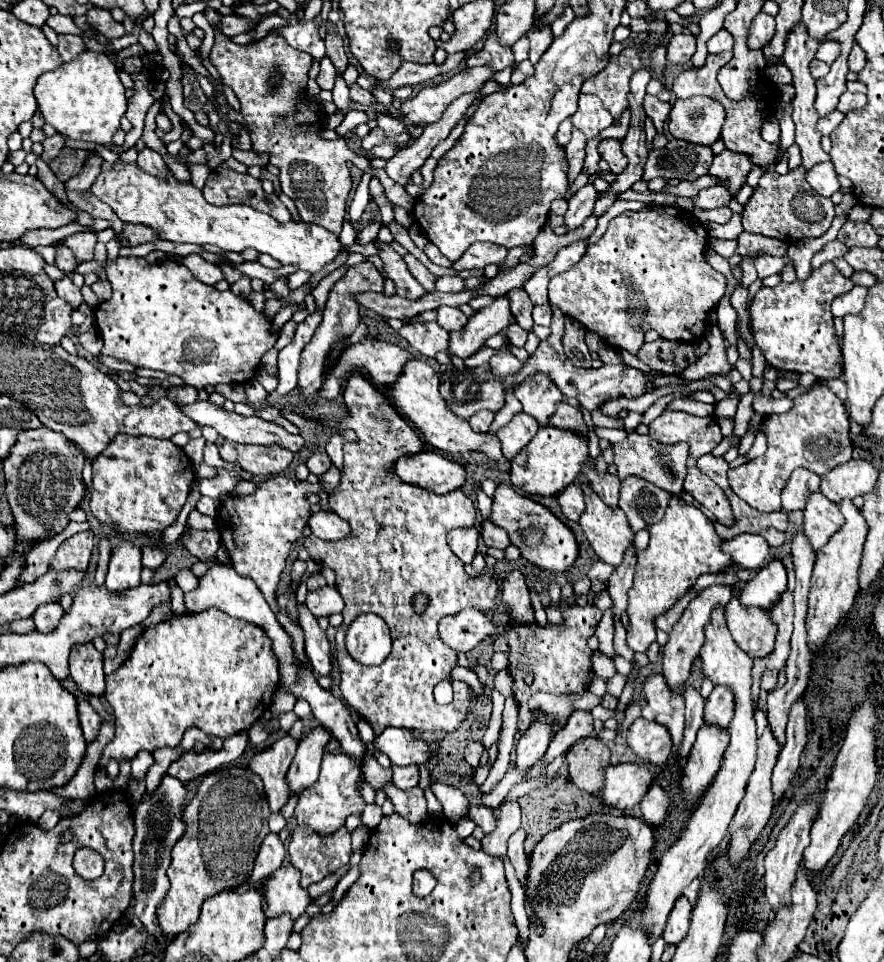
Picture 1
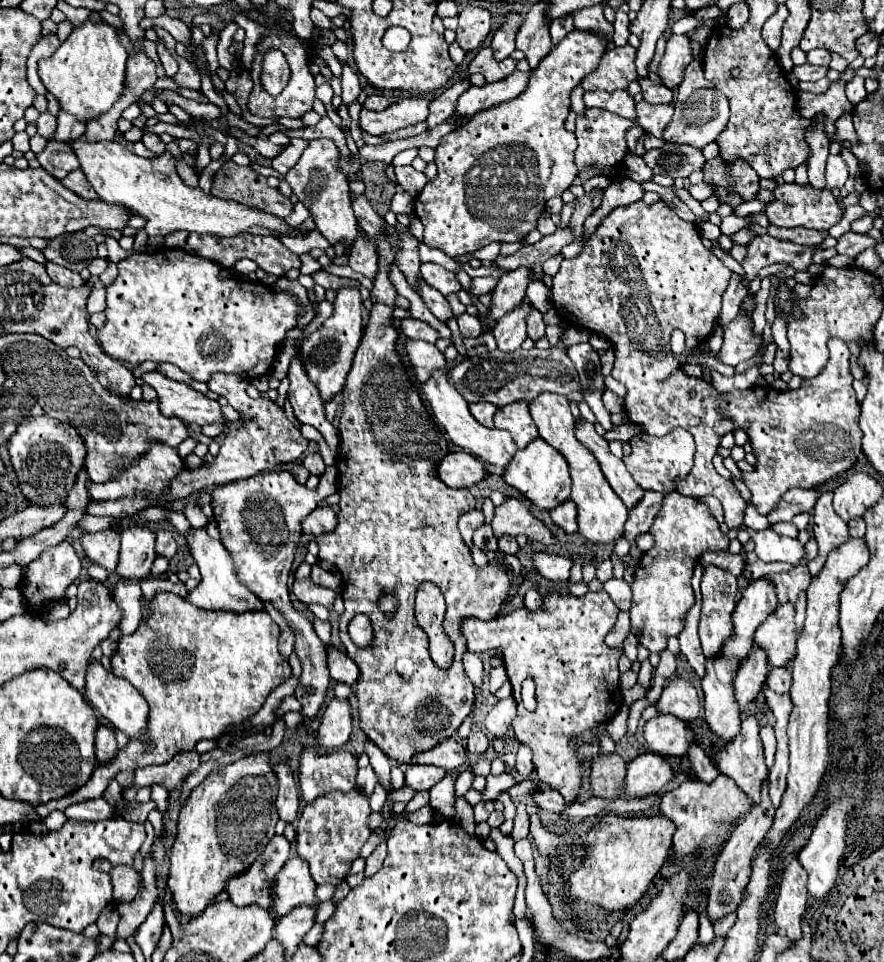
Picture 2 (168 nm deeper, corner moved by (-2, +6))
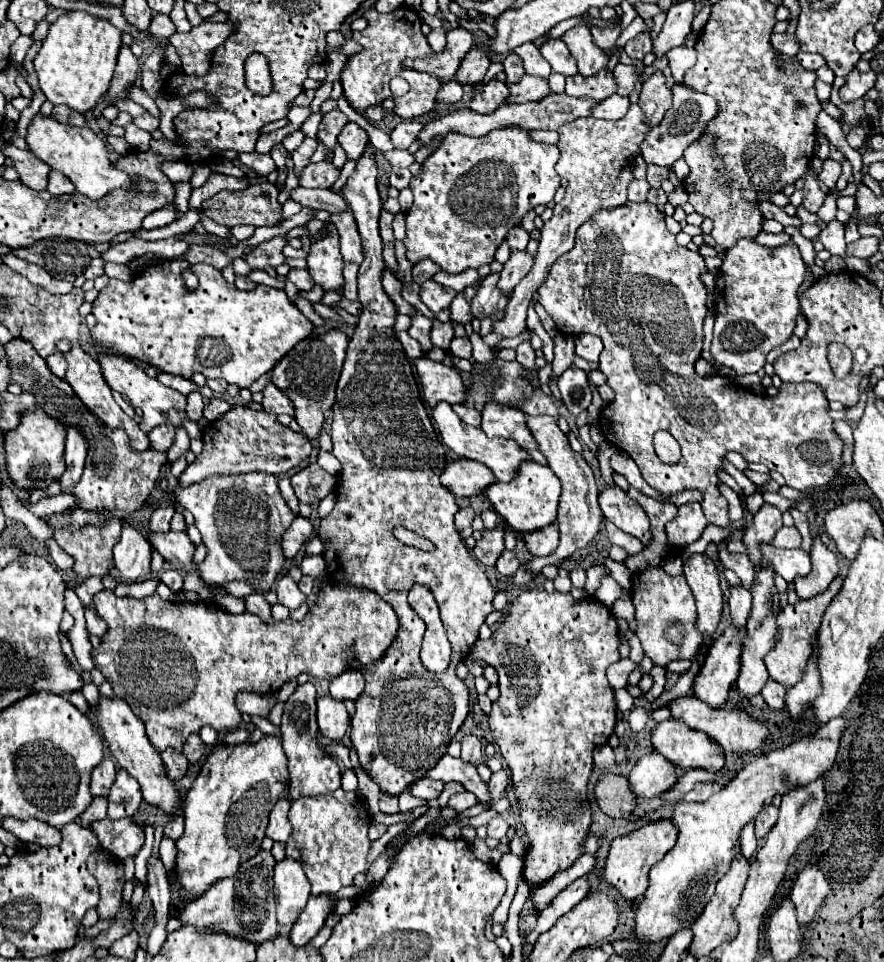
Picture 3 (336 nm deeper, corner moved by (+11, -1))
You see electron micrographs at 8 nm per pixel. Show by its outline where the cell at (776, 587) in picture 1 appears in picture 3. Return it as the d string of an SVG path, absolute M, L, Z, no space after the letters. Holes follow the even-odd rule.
M729 627L709 649L701 673L695 677L695 697L711 707L727 701L729 687L737 681L741 641L745 629Z

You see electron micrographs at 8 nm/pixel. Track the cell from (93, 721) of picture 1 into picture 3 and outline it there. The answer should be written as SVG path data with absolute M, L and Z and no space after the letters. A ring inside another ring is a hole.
M103 759L103 763L97 765L93 769L93 775L91 775L91 793L93 793L93 797L107 797L111 785L115 781L115 775L117 775L115 763L111 759Z

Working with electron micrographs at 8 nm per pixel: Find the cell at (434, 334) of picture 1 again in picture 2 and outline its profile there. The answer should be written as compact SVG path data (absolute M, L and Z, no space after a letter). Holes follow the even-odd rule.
M416 318L402 320L402 326L400 328L402 328L404 336L410 338L410 340L426 340L426 342L432 342L434 344L440 338L440 334L430 324L426 324L422 320L416 320Z

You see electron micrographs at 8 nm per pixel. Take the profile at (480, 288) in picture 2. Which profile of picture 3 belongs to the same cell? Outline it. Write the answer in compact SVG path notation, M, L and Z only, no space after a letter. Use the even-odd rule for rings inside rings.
M491 273L487 279L481 281L479 293L471 301L475 319L485 319L485 317L489 317L493 321L503 319L503 313L507 309L511 295L501 293L501 289L497 289L497 281L499 281L499 273Z

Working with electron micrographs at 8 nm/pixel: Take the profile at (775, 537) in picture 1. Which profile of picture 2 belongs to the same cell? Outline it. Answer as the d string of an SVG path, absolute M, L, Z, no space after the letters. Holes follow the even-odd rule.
M778 522L778 524L772 524L772 530L774 530L776 534L790 536L790 538L796 538L796 536L798 536L798 528L792 526L792 522Z

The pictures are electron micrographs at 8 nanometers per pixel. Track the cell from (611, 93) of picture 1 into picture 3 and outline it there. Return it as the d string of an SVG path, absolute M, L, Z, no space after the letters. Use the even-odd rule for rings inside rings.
M603 69L599 75L593 77L583 77L583 75L573 75L567 79L565 85L565 93L573 95L573 97L593 97L597 101L603 101L605 97L615 93L615 79L613 75Z

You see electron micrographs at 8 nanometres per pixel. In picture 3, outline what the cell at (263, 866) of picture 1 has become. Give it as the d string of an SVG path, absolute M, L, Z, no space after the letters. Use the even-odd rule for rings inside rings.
M259 851L251 861L243 863L235 877L227 877L211 885L205 895L189 901L179 913L181 925L191 925L199 933L225 933L261 945L277 935L275 895L273 895L273 867L275 859L269 851Z

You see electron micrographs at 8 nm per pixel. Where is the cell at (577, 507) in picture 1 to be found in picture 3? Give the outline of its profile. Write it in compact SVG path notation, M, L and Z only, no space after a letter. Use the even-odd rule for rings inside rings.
M555 523L547 525L545 529L537 529L537 531L525 535L525 547L535 557L553 553L553 549L557 549L557 545L559 545L559 533L557 533Z

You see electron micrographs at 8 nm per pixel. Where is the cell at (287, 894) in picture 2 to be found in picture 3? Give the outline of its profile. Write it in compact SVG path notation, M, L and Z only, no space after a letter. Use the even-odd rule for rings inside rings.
M285 859L275 865L273 873L273 893L277 897L277 919L279 919L279 933L289 935L289 929L297 921L301 909L309 899L309 879L301 869L299 861Z

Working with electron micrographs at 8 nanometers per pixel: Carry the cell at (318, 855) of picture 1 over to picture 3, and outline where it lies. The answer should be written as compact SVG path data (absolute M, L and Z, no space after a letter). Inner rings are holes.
M337 789L319 797L299 797L291 803L289 821L293 825L293 833L285 843L287 857L303 863L313 895L335 895L341 887L353 885L357 873L367 871L367 853L371 849L367 829L371 825L371 817L365 803L355 793Z

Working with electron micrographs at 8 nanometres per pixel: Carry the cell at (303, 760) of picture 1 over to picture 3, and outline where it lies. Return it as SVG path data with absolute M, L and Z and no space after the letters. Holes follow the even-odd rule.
M325 695L317 699L317 721L323 737L339 741L349 727L349 713L341 701Z

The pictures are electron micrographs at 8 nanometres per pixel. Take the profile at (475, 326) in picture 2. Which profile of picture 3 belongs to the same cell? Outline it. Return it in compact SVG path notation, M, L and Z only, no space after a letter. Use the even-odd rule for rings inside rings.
M455 337L451 341L451 353L461 359L471 359L471 343L469 337Z

